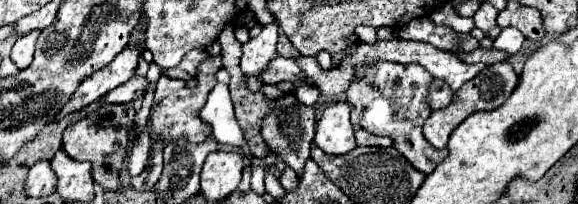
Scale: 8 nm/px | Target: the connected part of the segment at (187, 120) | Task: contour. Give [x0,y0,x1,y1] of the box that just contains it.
[150,55,222,151]

